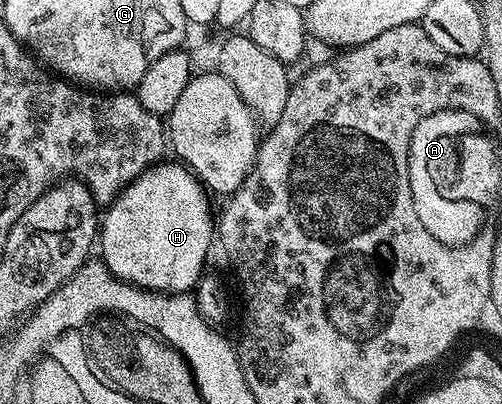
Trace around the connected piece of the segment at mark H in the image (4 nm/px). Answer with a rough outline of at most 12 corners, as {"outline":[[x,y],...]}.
{"outline":[[167,161],[103,210],[128,285],[190,293],[214,249],[209,194]]}

